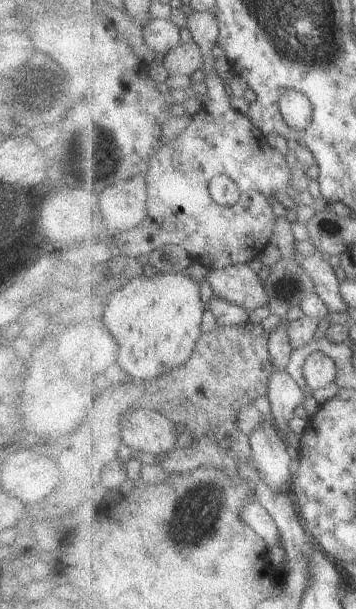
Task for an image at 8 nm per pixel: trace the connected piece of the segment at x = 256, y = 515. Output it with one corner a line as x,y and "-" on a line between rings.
259,501
245,503
241,509
241,519
251,525
267,543
273,545
284,545
279,527
273,519
271,512

